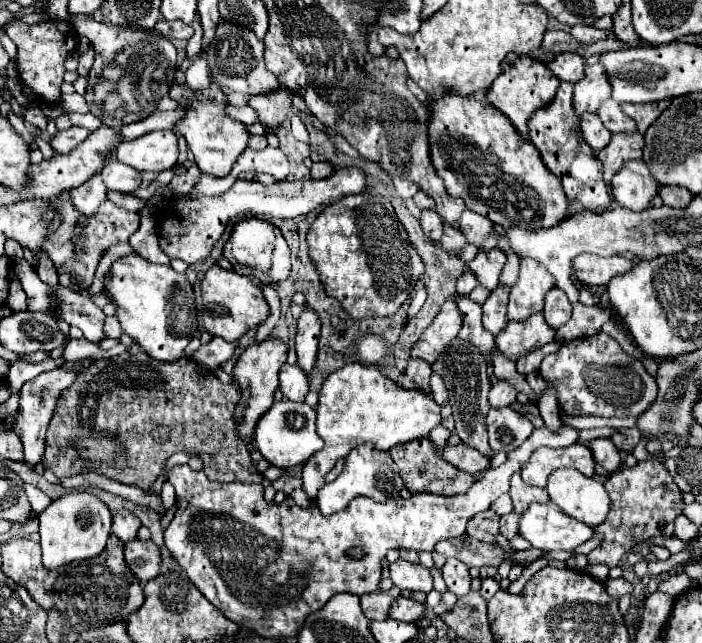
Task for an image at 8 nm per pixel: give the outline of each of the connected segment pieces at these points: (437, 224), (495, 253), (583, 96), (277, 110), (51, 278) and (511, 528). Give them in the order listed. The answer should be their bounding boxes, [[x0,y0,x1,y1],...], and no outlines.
[[420,209,444,241],[468,247,506,289],[574,63,610,115],[250,89,296,127],[36,255,58,287],[500,511,520,539]]

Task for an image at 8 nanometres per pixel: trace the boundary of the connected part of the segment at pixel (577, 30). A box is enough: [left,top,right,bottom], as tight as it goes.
[570,25,610,43]

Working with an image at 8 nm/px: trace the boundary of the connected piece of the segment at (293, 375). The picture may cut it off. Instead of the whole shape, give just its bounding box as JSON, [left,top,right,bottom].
[280,363,310,401]

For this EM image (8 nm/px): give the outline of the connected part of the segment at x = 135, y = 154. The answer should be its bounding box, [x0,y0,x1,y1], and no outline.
[116,131,178,173]

